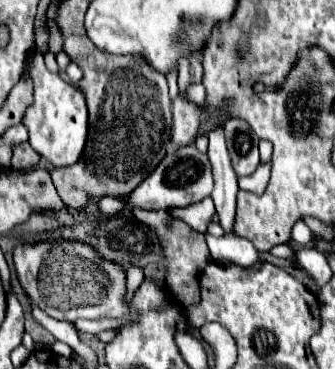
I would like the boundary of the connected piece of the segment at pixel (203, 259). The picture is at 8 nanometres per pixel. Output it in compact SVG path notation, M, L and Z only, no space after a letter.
M133 210L133 214L143 226L153 230L159 238L161 252L167 262L165 264L165 268L167 268L165 284L175 292L175 296L179 298L179 302L183 306L189 306L189 302L199 302L199 274L201 274L203 266L207 266L211 262L211 256L209 256L209 250L205 244L205 236L199 234L197 230L193 230L191 226L187 226L185 222L175 222L175 226L171 230L167 230L167 212L165 210L155 210L155 212Z

